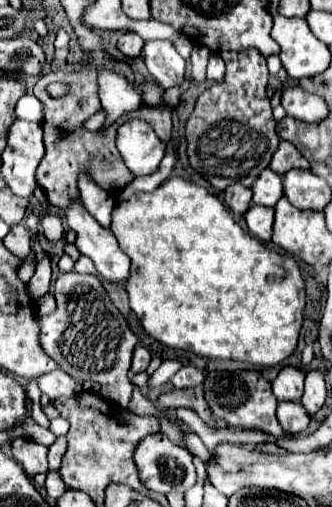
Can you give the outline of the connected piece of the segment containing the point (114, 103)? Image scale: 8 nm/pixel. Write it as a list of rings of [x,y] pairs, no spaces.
[[[102,69],[98,73],[98,97],[106,113],[102,129],[108,129],[122,115],[128,115],[142,107],[142,99],[136,93],[134,85],[130,85],[126,77],[120,77],[112,69]]]

